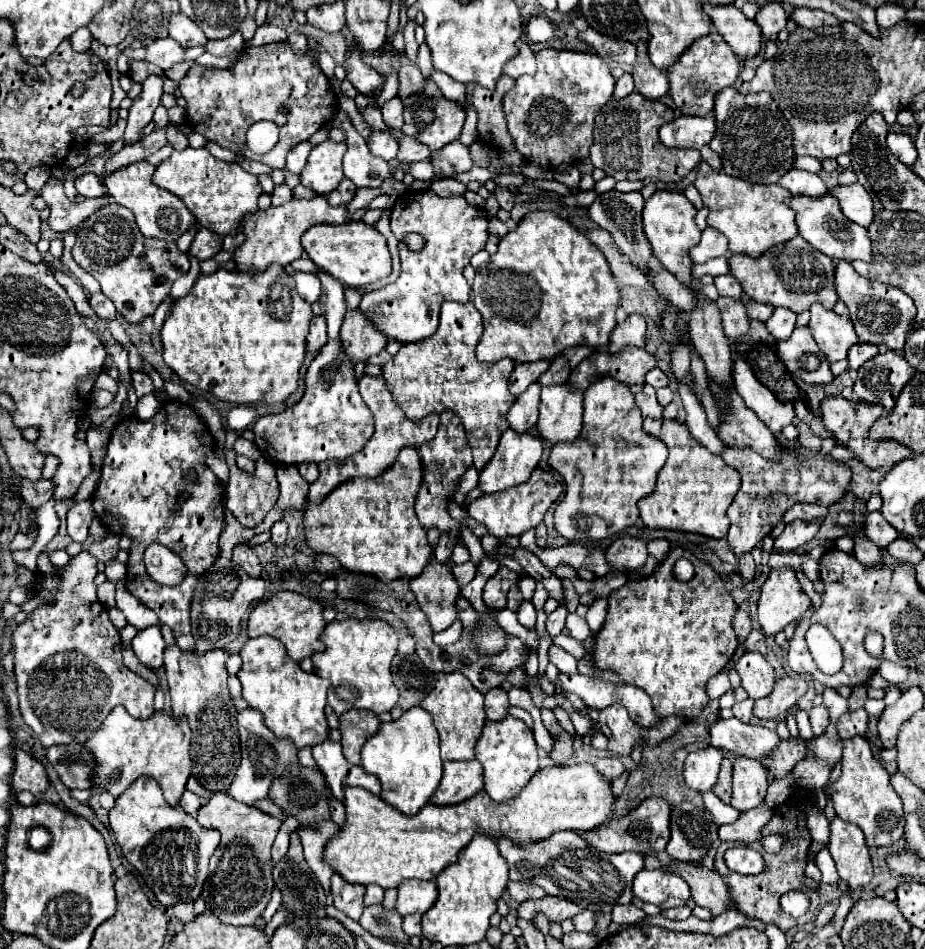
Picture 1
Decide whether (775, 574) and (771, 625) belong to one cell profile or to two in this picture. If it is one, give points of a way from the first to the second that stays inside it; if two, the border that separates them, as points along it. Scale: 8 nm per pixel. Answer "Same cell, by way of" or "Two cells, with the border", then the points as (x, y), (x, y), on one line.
Same cell, by way of (773, 603)

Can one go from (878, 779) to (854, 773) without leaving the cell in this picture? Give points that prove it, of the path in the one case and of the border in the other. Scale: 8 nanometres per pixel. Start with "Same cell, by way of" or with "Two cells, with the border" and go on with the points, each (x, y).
Same cell, by way of (866, 774)

